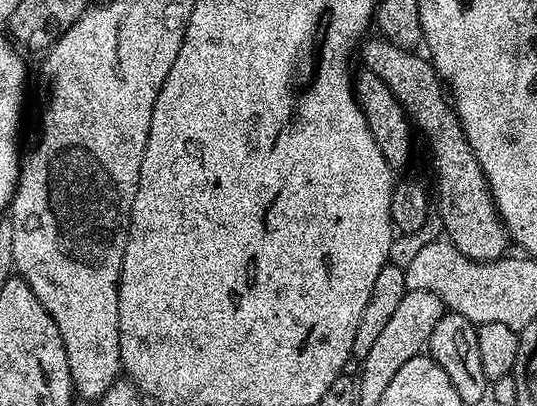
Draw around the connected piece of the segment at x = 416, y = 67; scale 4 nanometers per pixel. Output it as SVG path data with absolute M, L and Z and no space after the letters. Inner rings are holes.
M374 37L374 39L366 38L364 42L360 44L359 47L359 59L361 55L361 59L366 68L368 70L374 71L380 79L387 85L387 89L391 89L391 93L397 98L399 101L399 105L402 109L405 110L406 116L412 124L414 128L417 127L419 130L425 134L425 143L429 146L429 155L433 158L433 171L437 174L437 199L435 195L435 203L441 206L441 223L445 226L445 231L447 234L448 242L451 242L455 245L455 249L459 249L459 253L463 253L469 259L474 259L475 261L479 261L480 263L492 263L495 259L500 259L502 256L506 254L505 251L508 247L511 247L511 240L509 237L508 231L505 229L505 223L501 220L501 214L497 211L497 206L495 205L495 201L493 200L493 194L489 191L489 182L485 179L485 174L483 173L483 169L479 165L479 161L473 156L473 150L469 148L469 143L465 140L465 134L461 129L461 123L457 120L457 115L453 112L450 100L446 98L447 91L446 88L443 86L441 79L437 75L437 70L433 68L432 62L424 54L421 55L413 55L417 54L414 53L412 50L400 47L399 45L395 45L391 41L387 41L386 39L382 39L380 37Z

